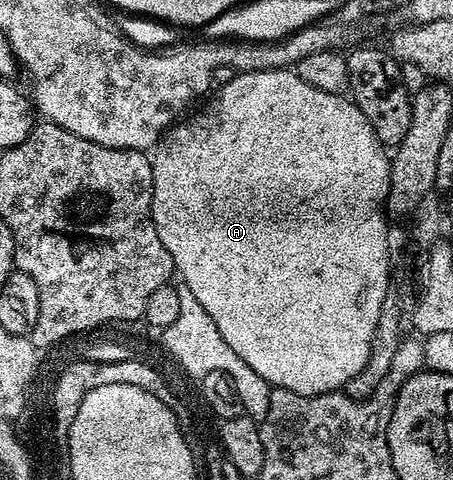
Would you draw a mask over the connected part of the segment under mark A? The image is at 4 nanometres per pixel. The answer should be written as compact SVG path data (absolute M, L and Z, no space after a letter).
M279 68L278 70L238 72L236 78L231 79L226 85L217 87L215 94L216 97L201 112L193 111L191 115L184 118L189 118L189 120L181 119L179 122L173 123L154 149L154 155L151 157L152 221L158 230L158 238L162 238L162 246L166 246L166 250L170 250L175 275L184 279L181 280L183 287L188 288L190 294L194 294L194 298L198 298L198 302L202 302L206 314L210 314L210 318L214 318L214 326L218 326L218 334L222 334L222 338L226 338L230 350L234 350L234 354L238 354L238 358L242 358L242 362L246 362L246 366L250 366L250 370L254 370L254 374L262 374L262 378L266 378L266 382L273 388L285 388L294 394L302 394L303 396L317 396L343 389L348 386L344 384L350 383L367 366L368 359L372 356L372 339L375 338L376 327L380 324L380 311L383 308L385 311L386 301L390 296L388 290L388 242L390 239L388 223L390 220L386 215L388 191L390 190L390 170L392 169L389 153L384 145L378 142L376 131L370 126L366 114L362 114L362 110L358 110L358 106L352 103L347 95L335 96L334 94L326 94L326 90L314 90L314 86L310 86L310 82L302 82L302 78L298 78L295 71Z

